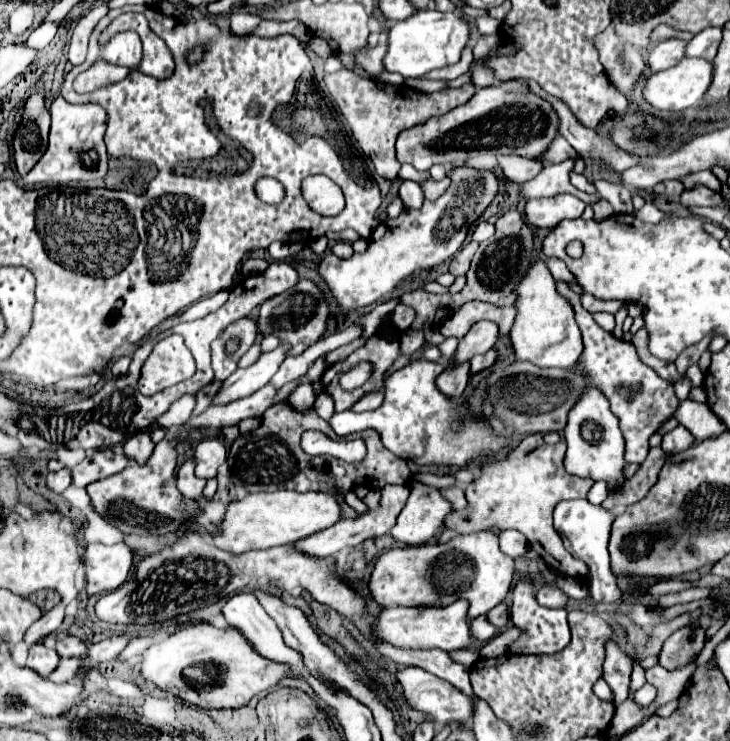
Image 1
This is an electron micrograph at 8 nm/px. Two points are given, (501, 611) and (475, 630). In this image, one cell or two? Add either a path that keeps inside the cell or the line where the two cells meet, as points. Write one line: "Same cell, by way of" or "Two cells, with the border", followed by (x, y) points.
Two cells, with the border (486, 615), (488, 622), (490, 622), (491, 625), (494, 625), (499, 631)

